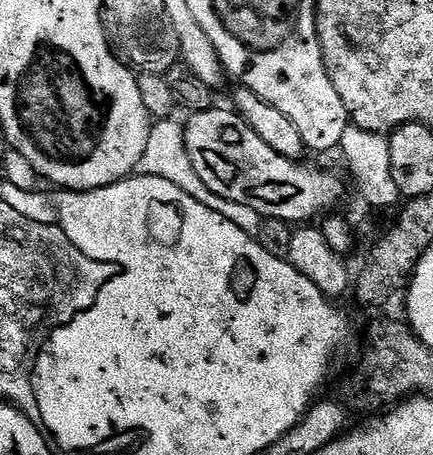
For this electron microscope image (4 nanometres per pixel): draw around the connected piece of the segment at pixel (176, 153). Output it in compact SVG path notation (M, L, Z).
M157 120L150 125L147 148L143 148L143 156L139 160L136 173L171 180L171 184L175 184L175 188L183 188L183 192L195 196L195 200L207 204L207 208L219 212L227 220L231 220L231 224L243 228L243 232L256 235L261 226L262 217L255 212L255 208L247 208L243 204L223 200L223 196L215 196L215 192L211 192L211 188L207 188L207 184L203 184L203 180L199 180L199 172L195 172L195 168L191 164L191 156L185 147L185 127L180 121L177 123L177 120Z

